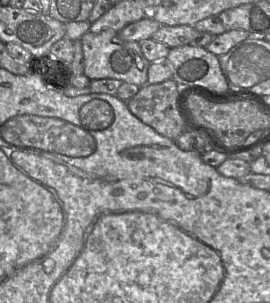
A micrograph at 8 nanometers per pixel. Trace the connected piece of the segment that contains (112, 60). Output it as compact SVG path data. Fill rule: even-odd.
M106 29L100 33L85 33L81 37L84 75L90 80L118 79L142 87L147 84L150 62L144 57L139 43L123 40L118 32Z

